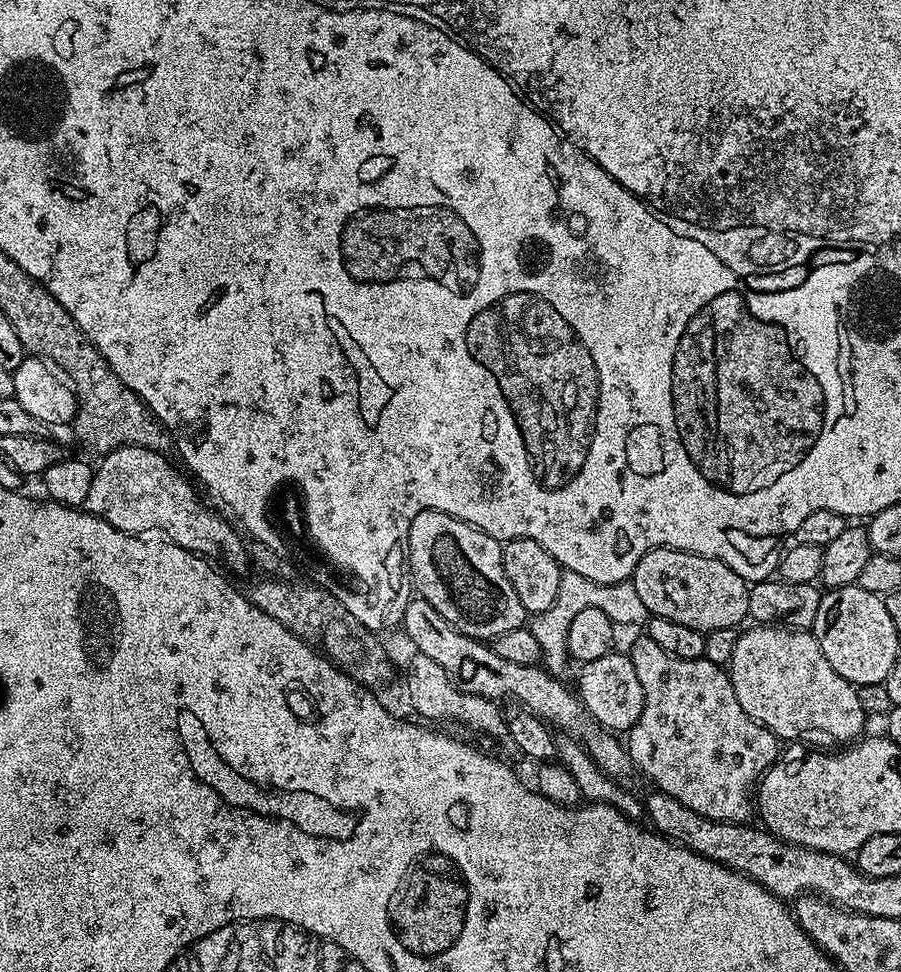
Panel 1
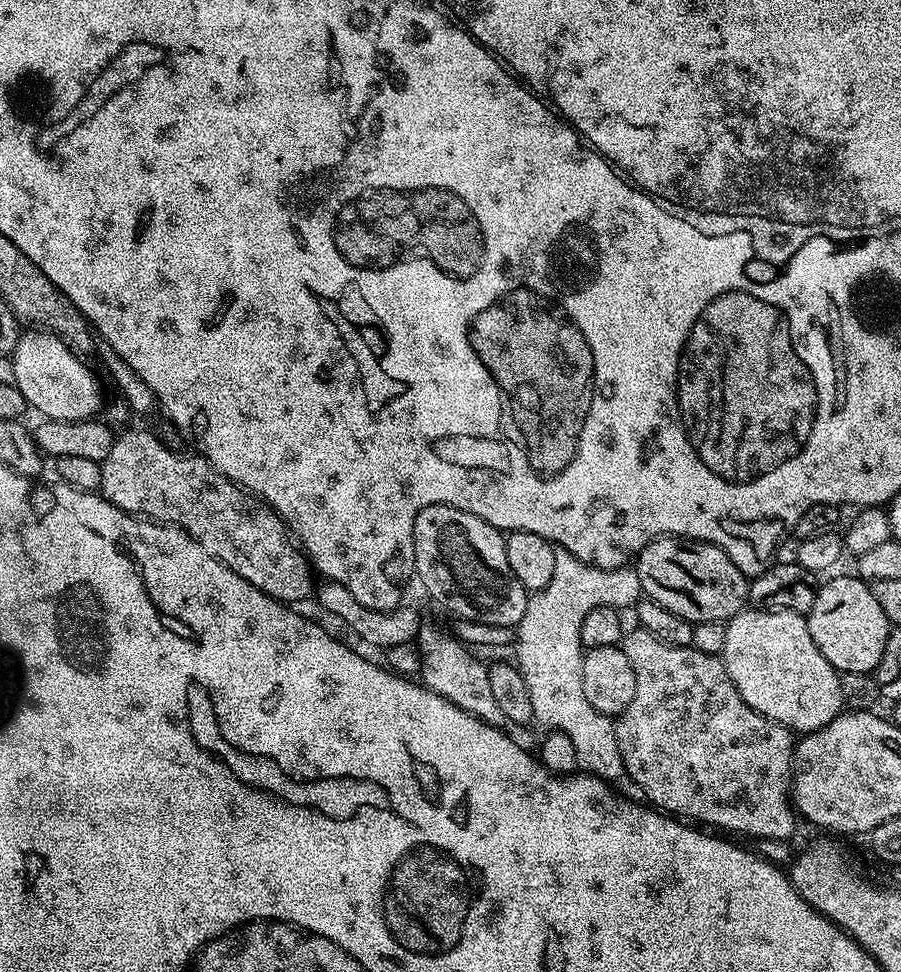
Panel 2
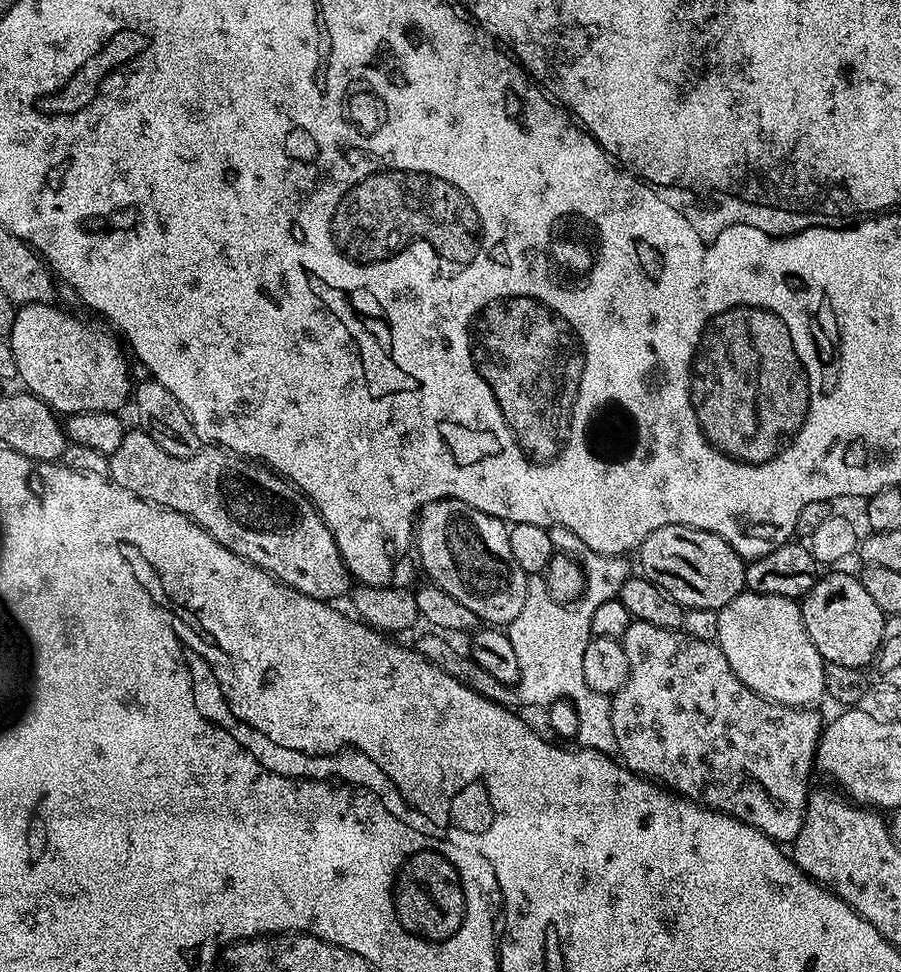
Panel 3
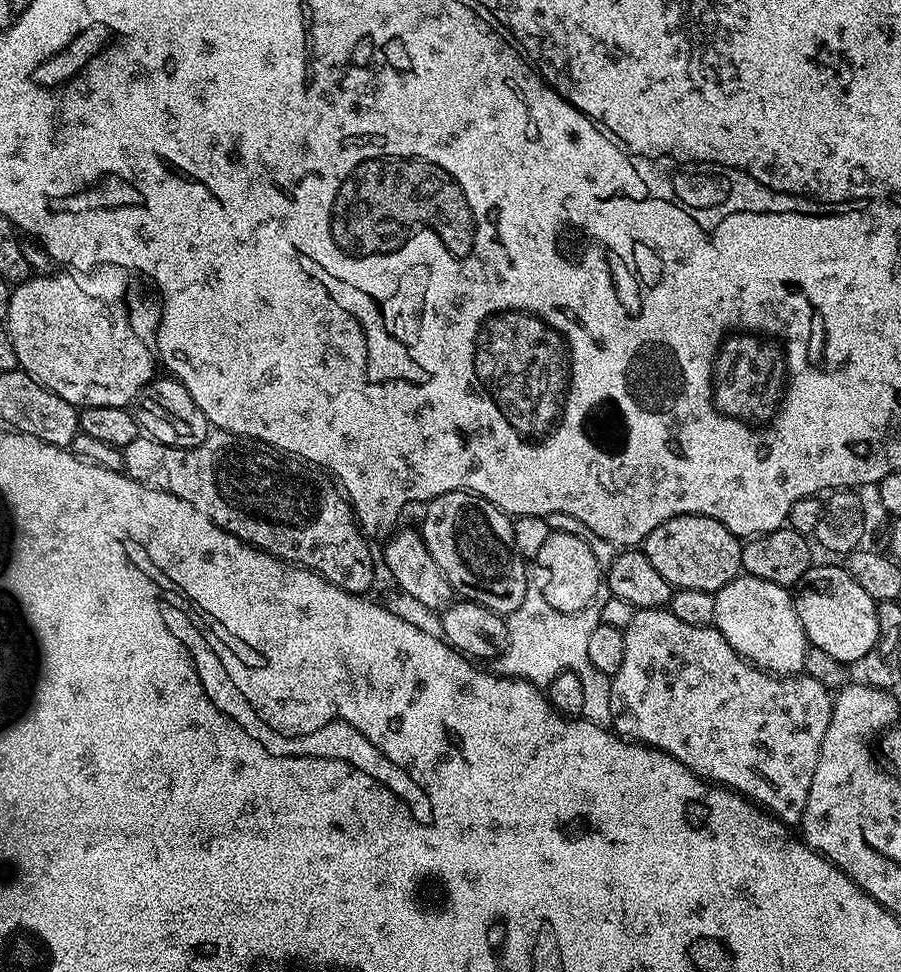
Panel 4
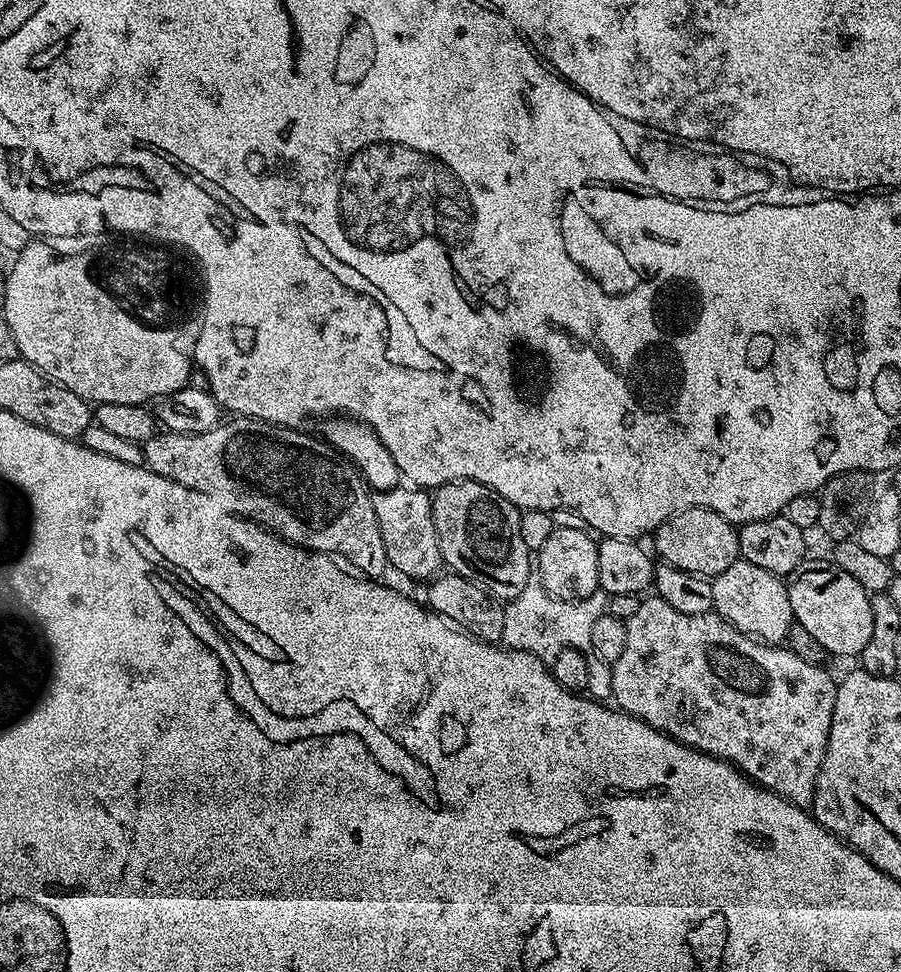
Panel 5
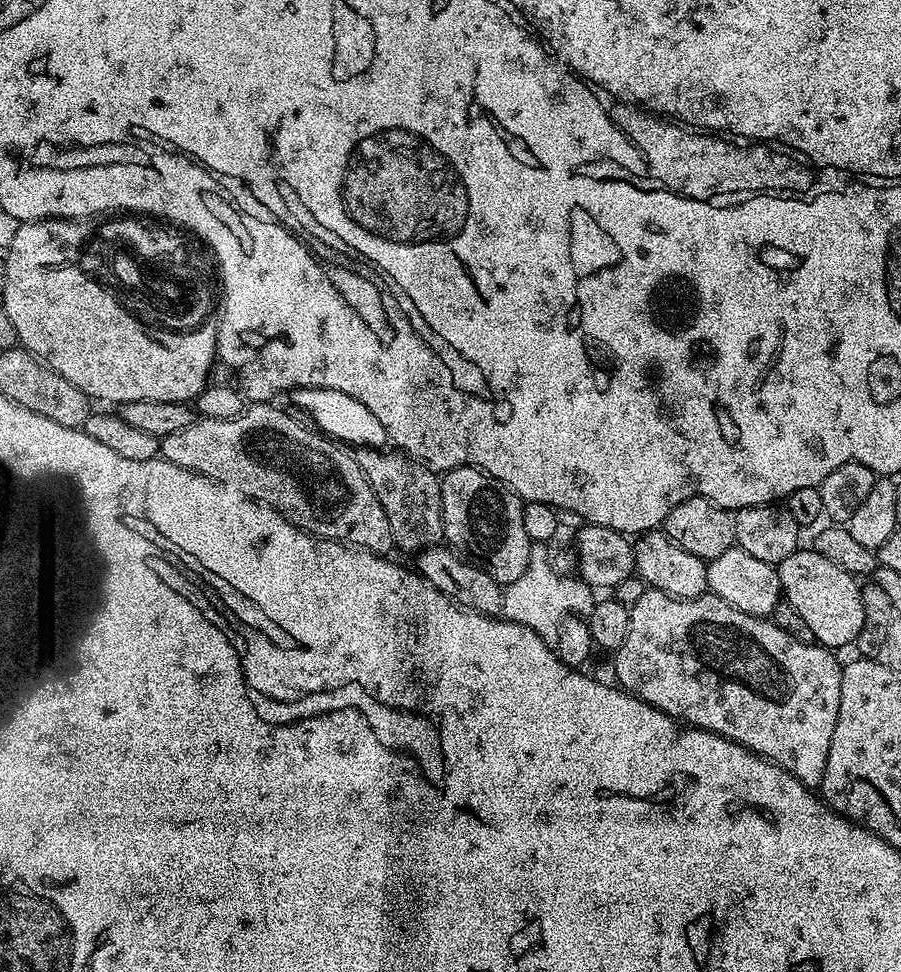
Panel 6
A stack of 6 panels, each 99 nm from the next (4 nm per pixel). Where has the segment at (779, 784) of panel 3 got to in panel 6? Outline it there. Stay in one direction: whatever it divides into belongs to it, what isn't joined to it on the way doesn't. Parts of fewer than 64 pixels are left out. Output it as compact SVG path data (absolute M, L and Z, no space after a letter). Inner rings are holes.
M648 588L642 594L642 598L638 598L638 602L634 602L634 606L628 609L628 613L630 627L626 630L626 642L622 642L622 646L614 653L616 676L620 679L618 684L623 691L631 692L640 700L645 700L647 704L654 706L659 712L665 712L681 725L701 728L703 732L713 732L750 749L757 756L771 760L773 764L786 769L803 784L819 785L822 774L826 770L826 754L830 754L830 742L834 738L834 726L838 722L838 706L842 694L842 674L840 673L842 664L841 661L836 661L835 651L815 642L811 644L798 642L798 638L786 634L786 630L773 624L771 619L742 614L742 610L734 610L734 606L722 602L722 598L711 594L705 594L693 600L679 600L656 588Z

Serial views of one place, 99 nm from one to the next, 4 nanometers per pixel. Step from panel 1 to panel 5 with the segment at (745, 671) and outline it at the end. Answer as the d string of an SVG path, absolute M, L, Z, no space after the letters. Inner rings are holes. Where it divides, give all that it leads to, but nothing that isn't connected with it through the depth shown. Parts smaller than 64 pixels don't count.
M738 558L712 580L712 593L712 606L716 615L730 621L738 631L766 644L779 645L787 641L794 621L788 585L781 577L770 570L762 570L762 566L754 566L754 562Z

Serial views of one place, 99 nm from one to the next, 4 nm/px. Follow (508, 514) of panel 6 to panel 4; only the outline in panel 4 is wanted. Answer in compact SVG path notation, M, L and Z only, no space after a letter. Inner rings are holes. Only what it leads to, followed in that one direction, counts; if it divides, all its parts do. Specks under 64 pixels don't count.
M447 492L427 501L425 508L428 509L424 512L422 535L434 562L438 562L438 570L446 574L453 593L457 597L486 606L505 618L518 610L518 606L522 606L522 598L526 598L530 590L530 572L528 568L524 569L525 557L520 556L514 546L513 517L494 506L494 502L477 496L474 492Z

